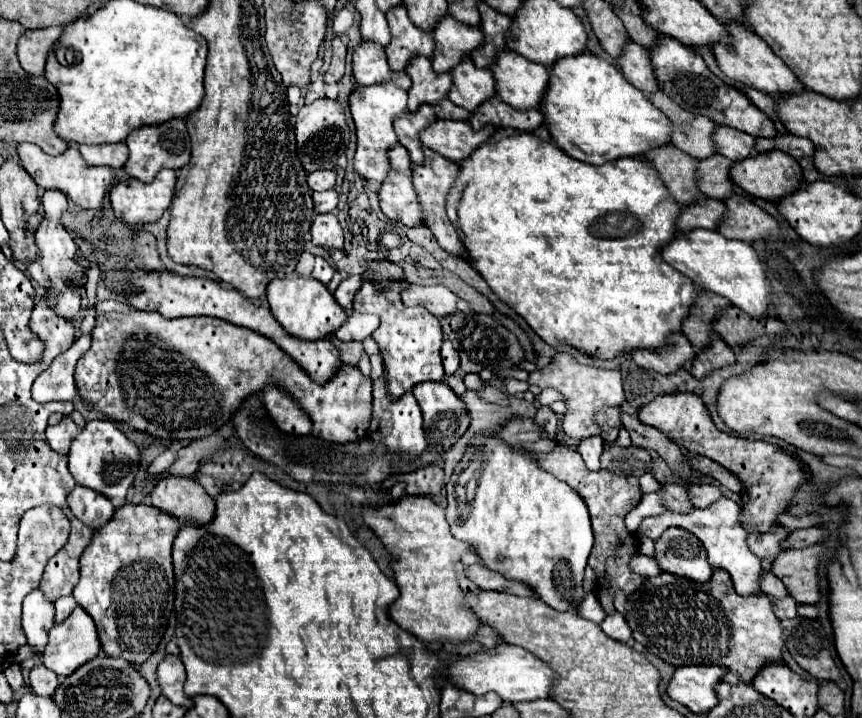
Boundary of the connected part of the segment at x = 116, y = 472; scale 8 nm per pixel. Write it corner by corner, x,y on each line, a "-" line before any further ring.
99,419
89,421
85,429
73,439
69,449
69,471
75,477
77,485
93,489
107,499
125,501
127,489
133,485
135,475
139,471
139,449
133,441
125,437
121,429
113,421

